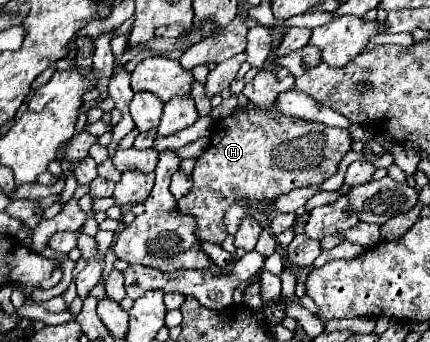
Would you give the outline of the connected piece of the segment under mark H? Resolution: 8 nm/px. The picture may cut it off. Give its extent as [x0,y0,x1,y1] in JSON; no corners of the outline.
[179,102,353,244]

